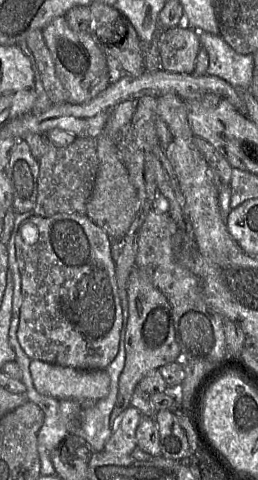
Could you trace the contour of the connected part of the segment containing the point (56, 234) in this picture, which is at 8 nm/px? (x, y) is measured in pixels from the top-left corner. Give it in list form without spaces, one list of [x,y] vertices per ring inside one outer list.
[[[59,213],[51,217],[30,216],[25,220],[16,236],[16,260],[21,277],[21,305],[17,330],[18,342],[24,353],[31,360],[40,360],[54,365],[71,367],[79,370],[106,369],[119,351],[122,327],[122,307],[115,276],[115,263],[111,255],[112,240],[106,232],[92,222],[86,214]]]

